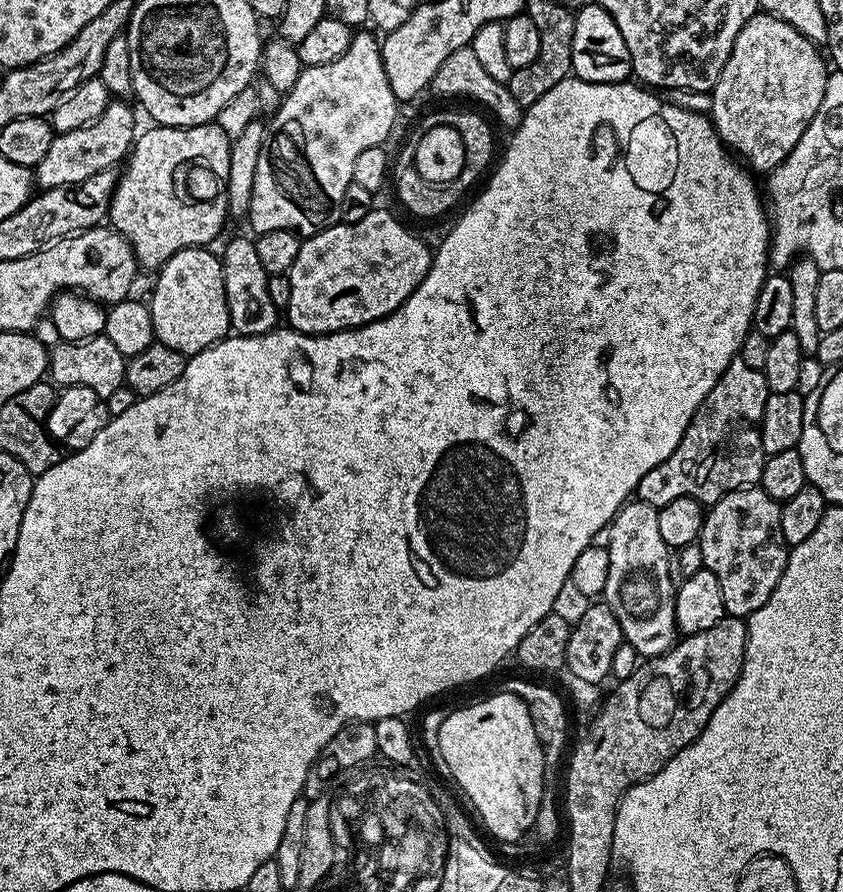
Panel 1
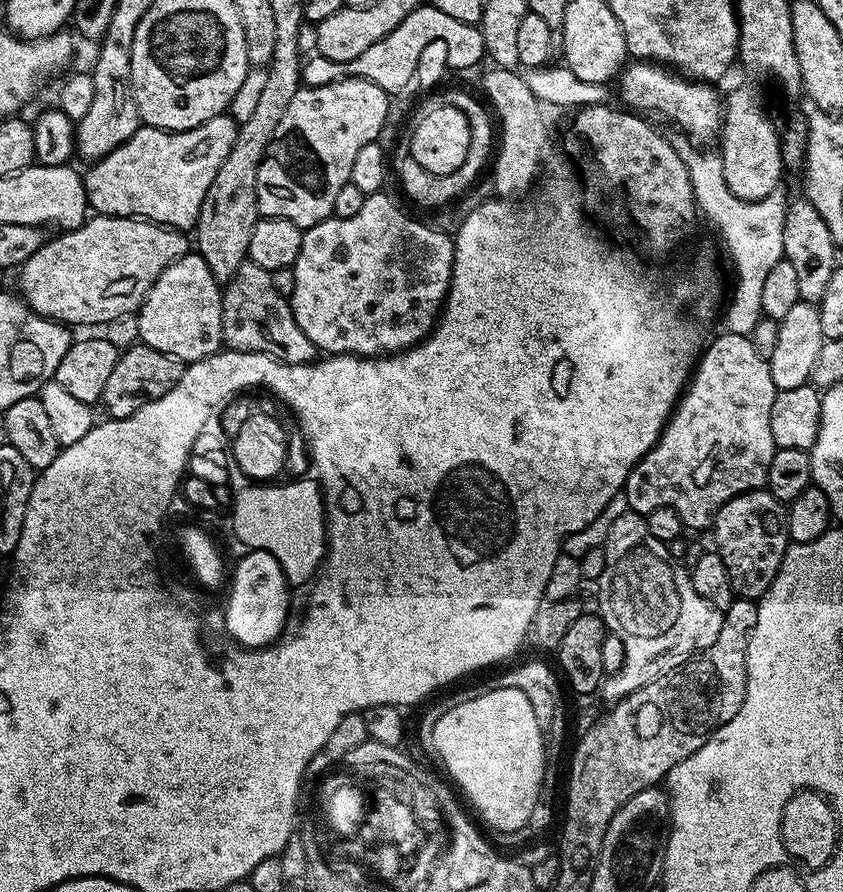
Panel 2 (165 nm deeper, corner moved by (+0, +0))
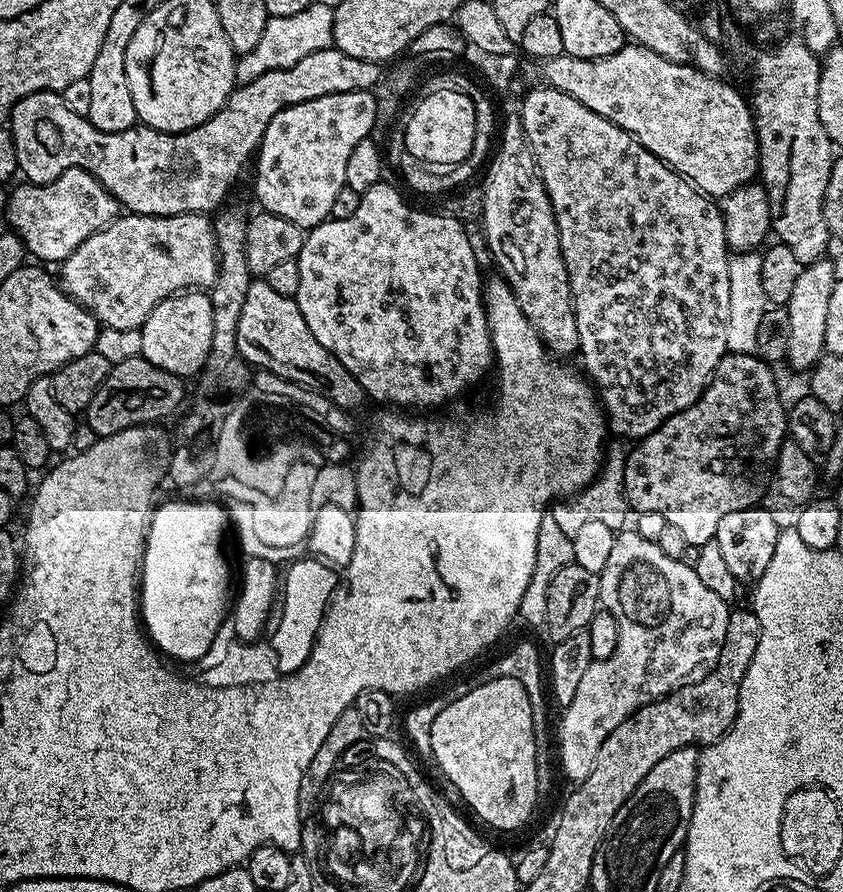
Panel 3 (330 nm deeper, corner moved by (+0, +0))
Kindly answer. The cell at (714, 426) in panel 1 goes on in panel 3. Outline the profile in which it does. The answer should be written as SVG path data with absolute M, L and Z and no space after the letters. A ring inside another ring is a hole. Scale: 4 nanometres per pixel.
M728 352L718 362L714 374L708 379L708 384L704 388L704 393L697 398L686 410L666 418L658 430L654 430L648 436L635 441L634 450L627 453L625 462L625 498L628 500L628 507L633 513L653 512L662 514L670 526L678 526L682 530L683 537L688 546L699 546L715 540L718 530L718 521L725 514L730 514L733 510L746 510L757 507L764 496L764 491L770 488L770 481L774 476L774 465L778 450L784 445L786 439L786 408L780 405L780 392L776 389L776 376L773 365L761 360L759 356L748 352Z

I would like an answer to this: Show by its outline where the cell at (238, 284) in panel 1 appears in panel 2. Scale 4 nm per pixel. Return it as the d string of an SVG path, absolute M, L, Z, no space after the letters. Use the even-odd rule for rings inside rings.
M247 259L242 266L238 266L238 270L223 289L222 295L224 298L222 302L222 334L224 344L231 351L266 354L287 364L311 364L317 359L318 350L314 346L314 342L310 342L310 338L306 338L306 334L302 334L302 326L298 326L298 322L294 318L289 297L278 294L278 290L274 290L271 272L262 270L262 266Z

